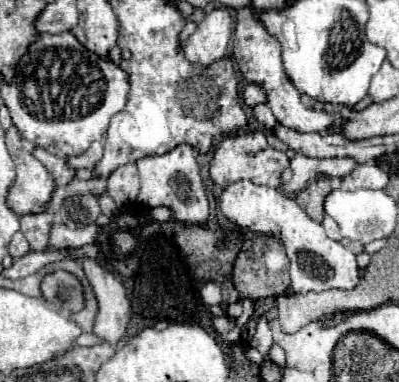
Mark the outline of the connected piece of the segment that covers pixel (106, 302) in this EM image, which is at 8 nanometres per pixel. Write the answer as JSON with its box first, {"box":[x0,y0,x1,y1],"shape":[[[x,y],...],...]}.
{"box":[83,258,131,346],"shape":[[[91,258],[83,260],[83,270],[99,306],[93,332],[105,338],[111,346],[117,346],[117,342],[125,336],[131,314],[131,302],[125,294],[125,288],[111,272],[101,268]]]}

